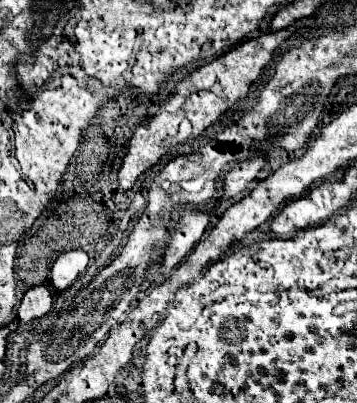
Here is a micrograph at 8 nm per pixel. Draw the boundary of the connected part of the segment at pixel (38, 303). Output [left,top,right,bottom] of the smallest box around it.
[17,286,53,320]

